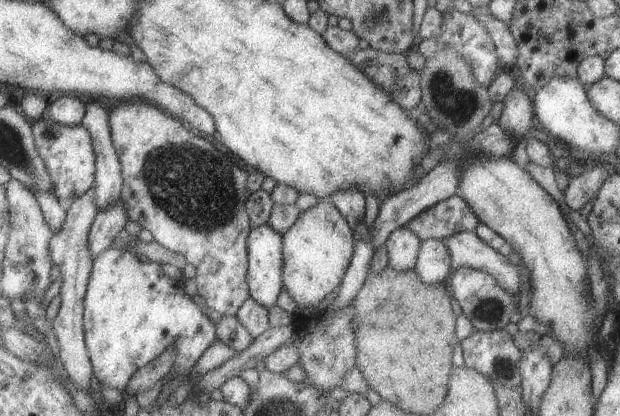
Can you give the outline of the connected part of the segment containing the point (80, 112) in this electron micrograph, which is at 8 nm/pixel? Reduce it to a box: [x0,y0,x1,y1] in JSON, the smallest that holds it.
[48,95,87,126]

